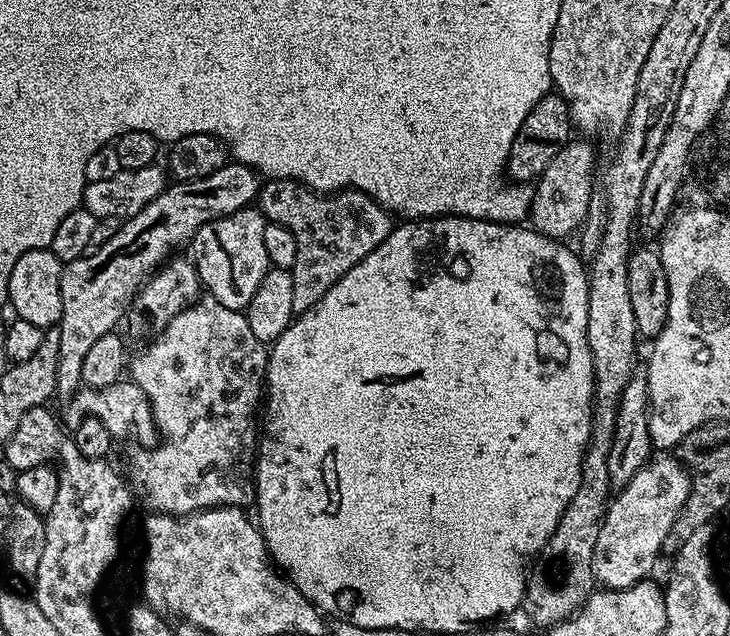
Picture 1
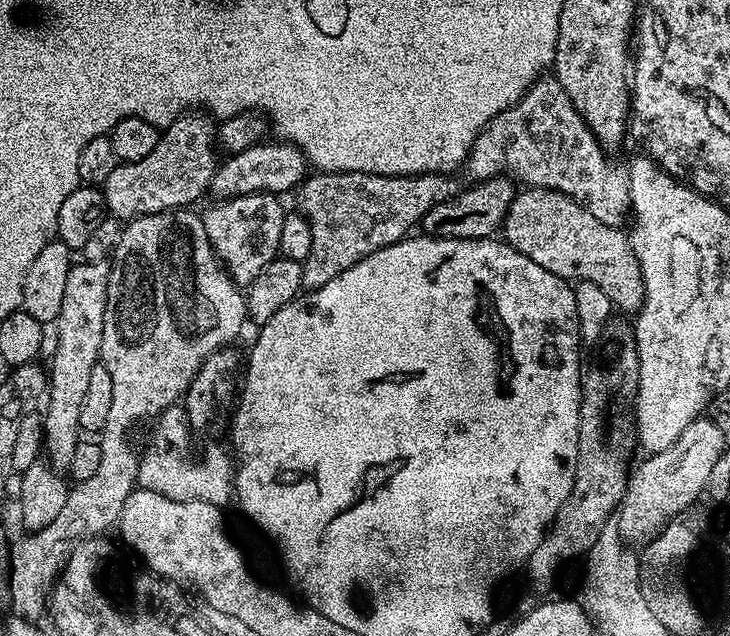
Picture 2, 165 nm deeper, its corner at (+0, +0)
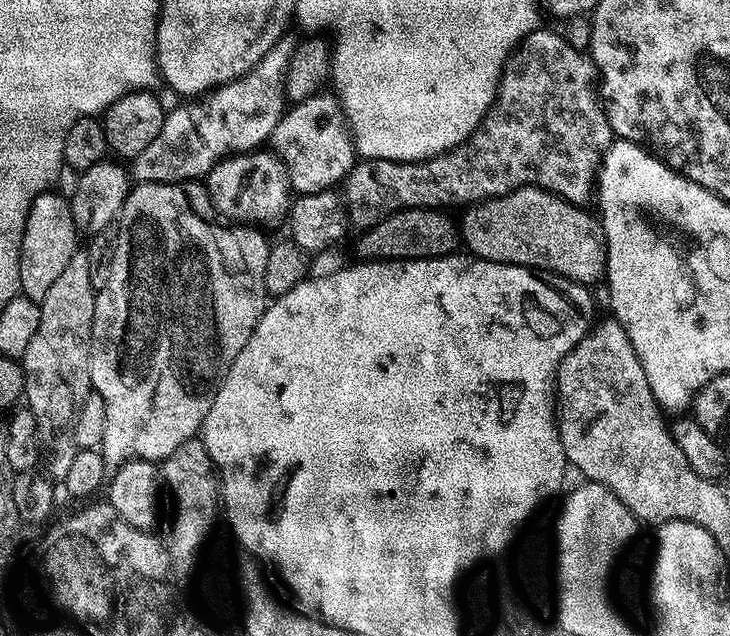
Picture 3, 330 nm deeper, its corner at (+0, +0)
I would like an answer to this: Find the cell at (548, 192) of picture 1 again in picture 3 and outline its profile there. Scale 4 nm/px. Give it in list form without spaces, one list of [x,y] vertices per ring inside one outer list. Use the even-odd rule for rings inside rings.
[[[519,188],[505,196],[495,196],[492,200],[481,200],[473,204],[458,224],[458,232],[469,253],[481,256],[490,262],[520,264],[524,268],[539,270],[544,274],[565,276],[577,284],[592,286],[595,280],[603,281],[608,267],[608,248],[604,245],[604,230],[595,215],[588,213],[587,207],[572,204],[547,192],[544,188]]]

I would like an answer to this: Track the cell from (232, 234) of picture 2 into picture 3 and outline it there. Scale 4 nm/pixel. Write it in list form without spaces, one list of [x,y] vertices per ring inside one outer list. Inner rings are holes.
[[[271,151],[242,152],[225,158],[209,170],[206,177],[206,196],[228,222],[240,226],[264,226],[285,219],[290,207],[290,185],[282,161]]]

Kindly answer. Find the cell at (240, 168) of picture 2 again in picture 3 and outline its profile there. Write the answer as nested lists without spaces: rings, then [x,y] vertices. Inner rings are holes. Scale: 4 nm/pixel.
[[[324,95],[293,103],[270,137],[271,151],[284,164],[291,191],[301,196],[335,189],[354,163],[354,145],[340,101],[335,95]]]

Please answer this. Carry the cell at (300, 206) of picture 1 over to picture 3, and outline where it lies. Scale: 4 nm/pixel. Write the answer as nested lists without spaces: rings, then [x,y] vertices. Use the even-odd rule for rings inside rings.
[[[547,26],[537,28],[505,62],[492,109],[464,143],[429,160],[361,159],[353,163],[342,181],[342,199],[351,227],[367,230],[403,208],[452,210],[455,204],[471,206],[519,188],[544,188],[572,204],[591,205],[598,188],[600,164],[614,142],[612,127],[594,87],[597,80],[596,63],[587,51],[570,46],[567,35],[559,36]]]

